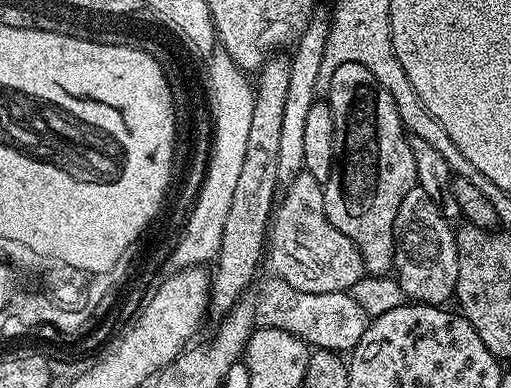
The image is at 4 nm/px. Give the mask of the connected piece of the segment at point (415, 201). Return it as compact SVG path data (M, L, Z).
M419 186L411 188L402 198L402 206L398 206L398 218L394 230L396 239L396 262L394 265L394 279L400 283L405 297L417 304L447 305L455 297L456 283L458 282L458 250L456 249L456 233L453 225L443 214L440 207Z

